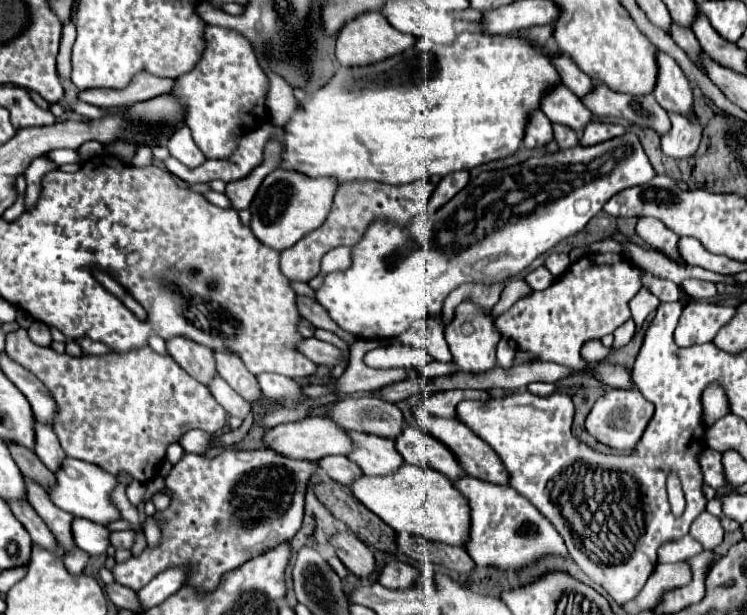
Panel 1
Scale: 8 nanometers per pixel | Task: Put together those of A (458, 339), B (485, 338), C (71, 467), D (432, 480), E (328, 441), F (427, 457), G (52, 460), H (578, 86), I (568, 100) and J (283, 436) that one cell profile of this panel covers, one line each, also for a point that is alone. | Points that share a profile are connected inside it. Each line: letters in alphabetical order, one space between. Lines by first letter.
A B
C
D
E J
F
G
H
I

